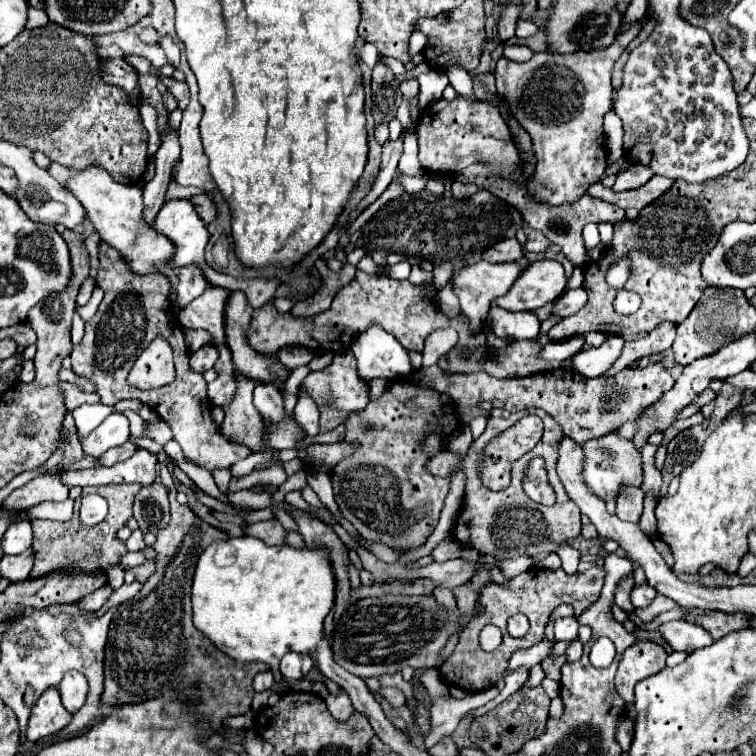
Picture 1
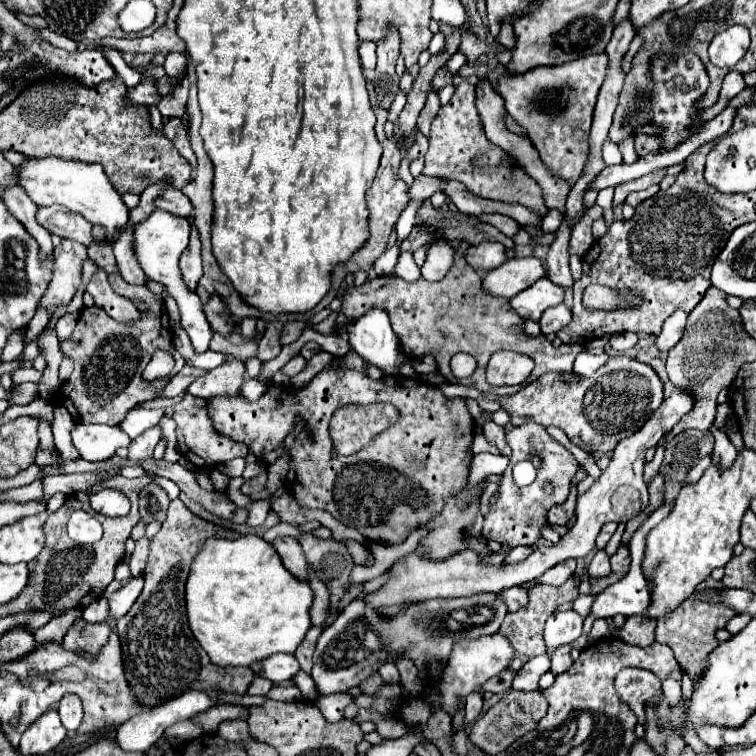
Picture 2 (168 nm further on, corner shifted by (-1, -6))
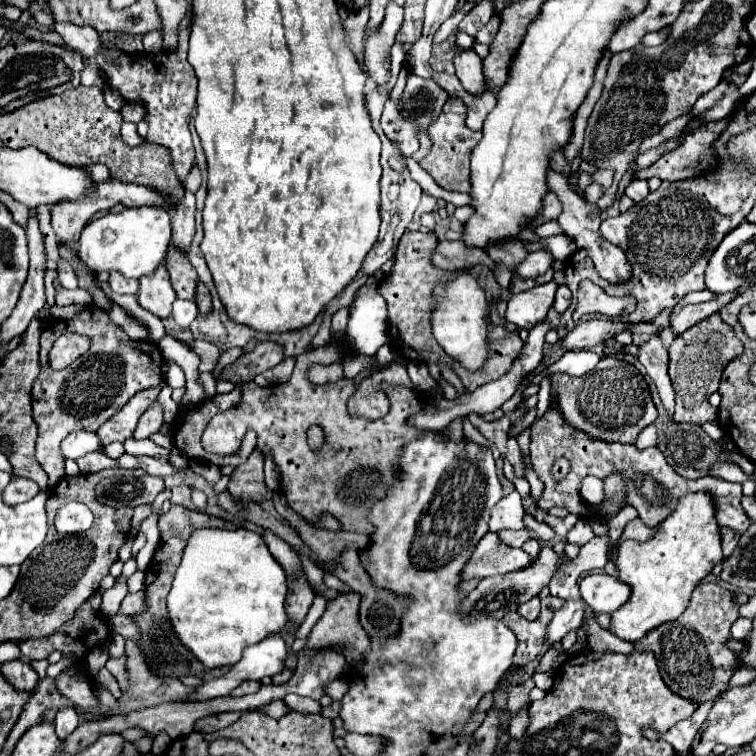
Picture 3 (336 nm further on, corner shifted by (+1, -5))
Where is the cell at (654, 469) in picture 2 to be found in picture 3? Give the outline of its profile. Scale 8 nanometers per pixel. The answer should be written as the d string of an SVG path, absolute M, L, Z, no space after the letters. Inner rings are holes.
M653 337L647 343L641 343L637 357L645 365L647 375L655 381L655 385L659 389L659 397L663 401L663 407L667 409L669 415L673 415L675 413L673 387L671 387L671 381L667 375L667 349L663 349L661 339Z

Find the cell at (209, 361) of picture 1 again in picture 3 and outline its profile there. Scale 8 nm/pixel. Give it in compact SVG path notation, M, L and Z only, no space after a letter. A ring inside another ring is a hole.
M161 381L157 387L149 387L145 391L139 391L117 415L113 415L105 425L101 425L97 431L101 443L107 445L111 441L129 439L137 427L139 417L145 413L145 407L149 407L149 403L157 401L163 385L165 385L165 381Z

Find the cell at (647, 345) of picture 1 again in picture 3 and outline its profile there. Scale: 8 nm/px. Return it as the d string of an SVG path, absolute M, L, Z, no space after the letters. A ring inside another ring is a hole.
M725 293L725 295L717 295L717 299L709 301L709 303L697 303L697 305L685 305L679 313L671 313L669 315L669 327L675 335L687 331L689 327L693 327L697 321L709 317L711 313L719 311L723 305L727 305L737 293Z

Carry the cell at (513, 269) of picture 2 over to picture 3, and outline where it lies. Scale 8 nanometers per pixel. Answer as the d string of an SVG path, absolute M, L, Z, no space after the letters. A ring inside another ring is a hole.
M541 249L541 251L529 253L519 265L515 265L513 275L515 277L523 277L523 279L539 277L551 267L551 263L553 263L553 255L549 251L545 251L545 249Z

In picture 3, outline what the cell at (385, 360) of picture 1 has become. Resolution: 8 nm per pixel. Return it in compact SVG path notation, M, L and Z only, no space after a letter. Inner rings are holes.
M375 277L359 289L349 313L347 343L361 355L375 355L389 341L389 317L385 299L377 293Z

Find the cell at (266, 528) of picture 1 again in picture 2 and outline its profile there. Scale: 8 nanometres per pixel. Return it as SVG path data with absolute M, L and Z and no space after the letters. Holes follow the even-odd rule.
M277 538L273 542L275 550L279 552L285 568L297 578L297 580L303 580L307 582L309 576L307 576L307 560L305 560L305 554L299 546L299 542L295 538Z

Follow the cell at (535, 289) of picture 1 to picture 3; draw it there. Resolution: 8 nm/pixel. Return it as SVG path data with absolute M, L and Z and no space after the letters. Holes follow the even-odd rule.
M549 281L535 285L533 289L515 293L507 303L507 321L515 323L519 329L531 329L537 321L543 321L547 317L547 311L555 301L555 291L557 283Z

